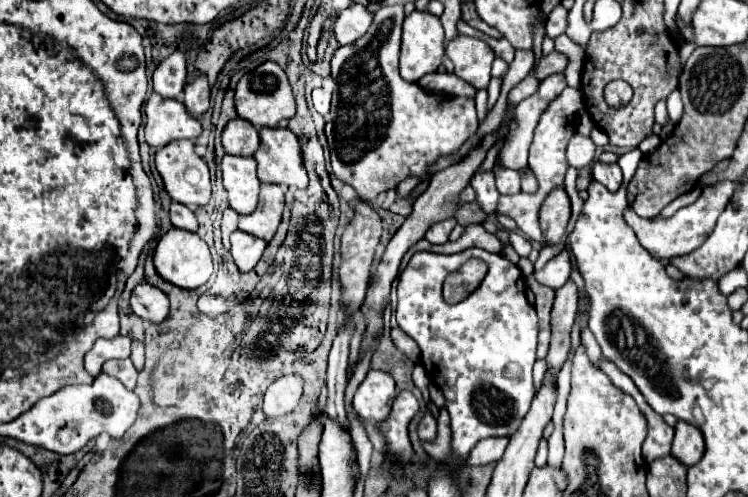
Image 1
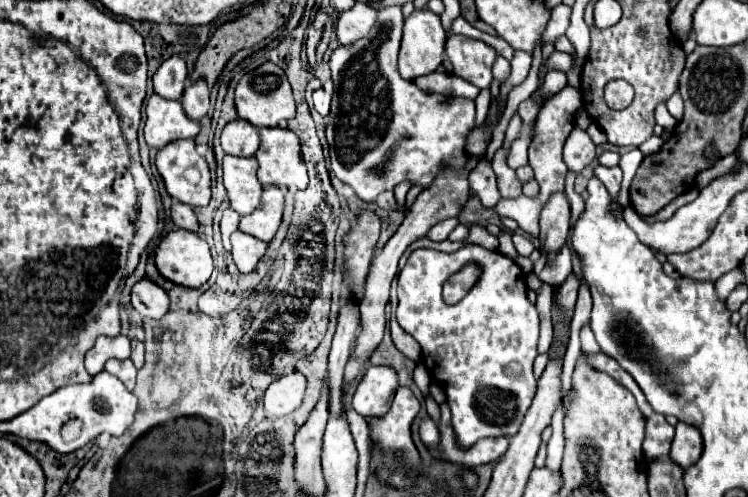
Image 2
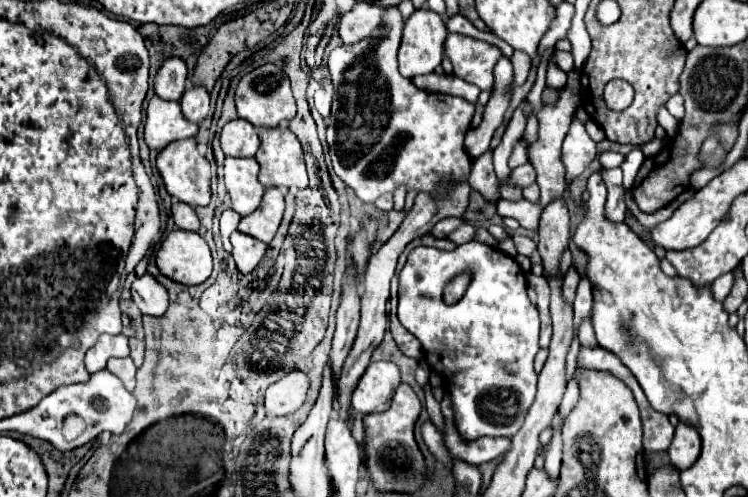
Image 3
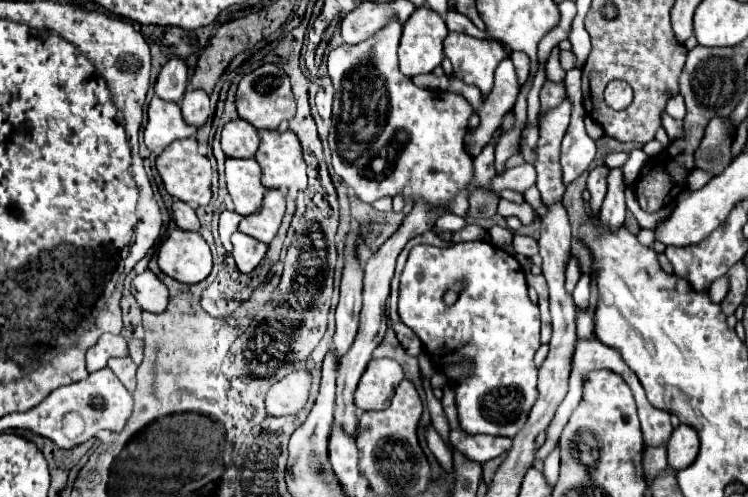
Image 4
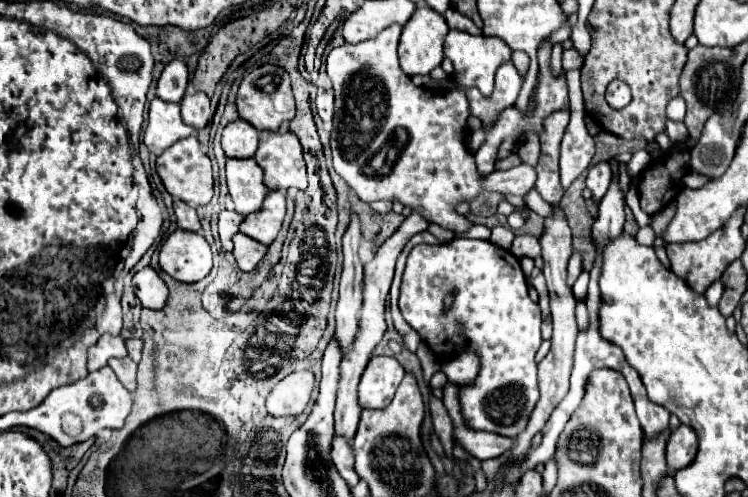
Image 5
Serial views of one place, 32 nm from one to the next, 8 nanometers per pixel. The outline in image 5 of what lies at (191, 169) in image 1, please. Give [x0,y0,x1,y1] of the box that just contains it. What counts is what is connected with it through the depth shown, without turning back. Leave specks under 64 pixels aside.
[156,136,214,206]

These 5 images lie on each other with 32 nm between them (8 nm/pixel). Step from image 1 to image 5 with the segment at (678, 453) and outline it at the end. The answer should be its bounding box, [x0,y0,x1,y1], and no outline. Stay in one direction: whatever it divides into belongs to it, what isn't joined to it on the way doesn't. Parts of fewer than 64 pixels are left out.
[666,426,698,472]

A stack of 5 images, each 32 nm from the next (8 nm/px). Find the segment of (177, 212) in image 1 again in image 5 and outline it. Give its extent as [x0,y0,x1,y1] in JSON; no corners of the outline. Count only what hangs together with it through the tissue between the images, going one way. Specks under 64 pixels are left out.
[174,200,200,232]

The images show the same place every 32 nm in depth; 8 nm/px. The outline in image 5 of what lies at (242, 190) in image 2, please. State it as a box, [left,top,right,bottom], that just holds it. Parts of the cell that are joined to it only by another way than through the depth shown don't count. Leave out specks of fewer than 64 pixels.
[226,158,268,216]

